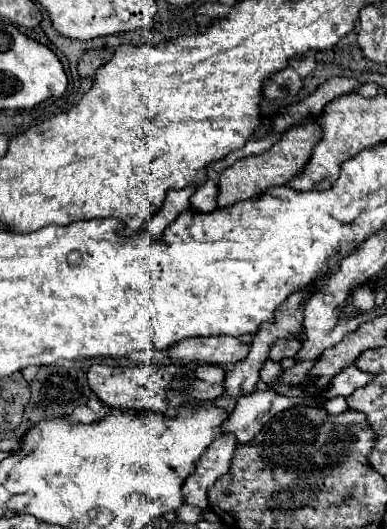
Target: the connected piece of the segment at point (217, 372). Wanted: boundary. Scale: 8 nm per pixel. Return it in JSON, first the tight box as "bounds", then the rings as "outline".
{"bounds":[196,365,224,383],"outline":[[[200,365],[196,369],[198,379],[208,381],[208,383],[222,383],[224,381],[224,369],[216,367],[216,365]]]}

